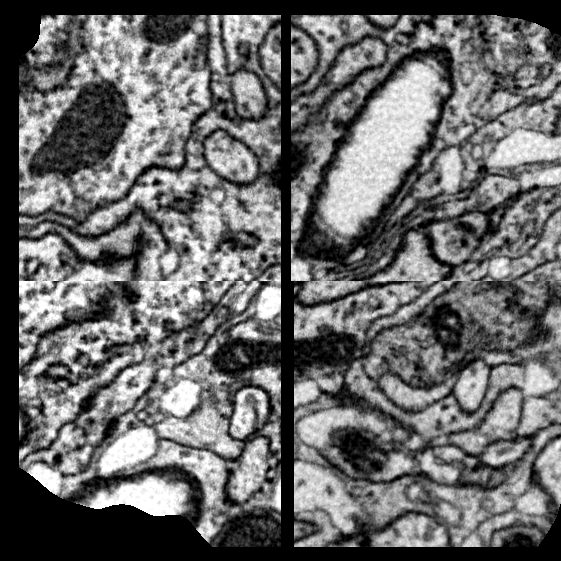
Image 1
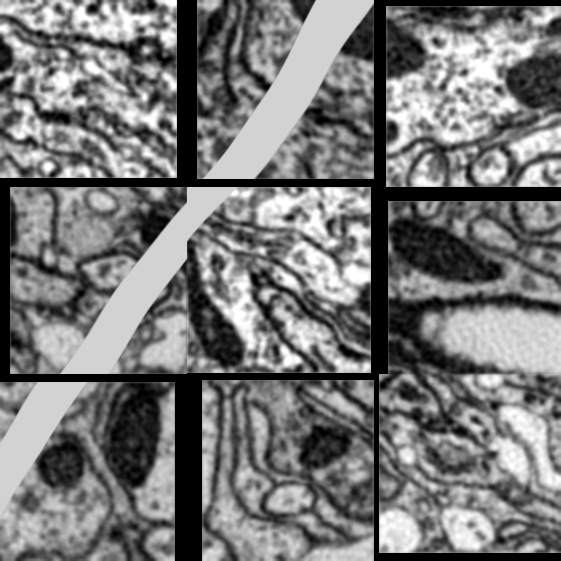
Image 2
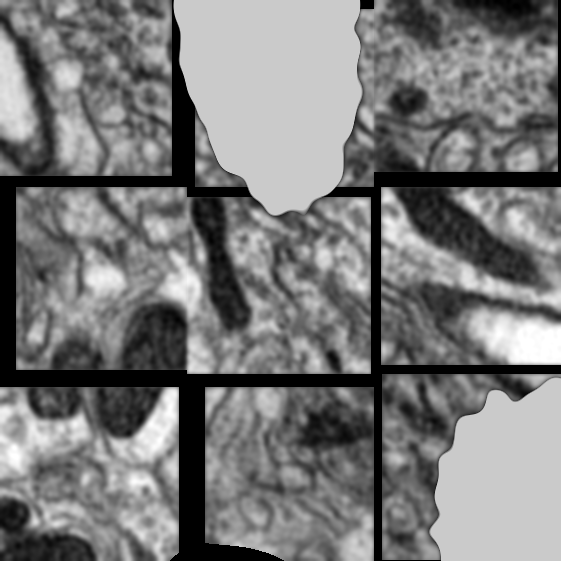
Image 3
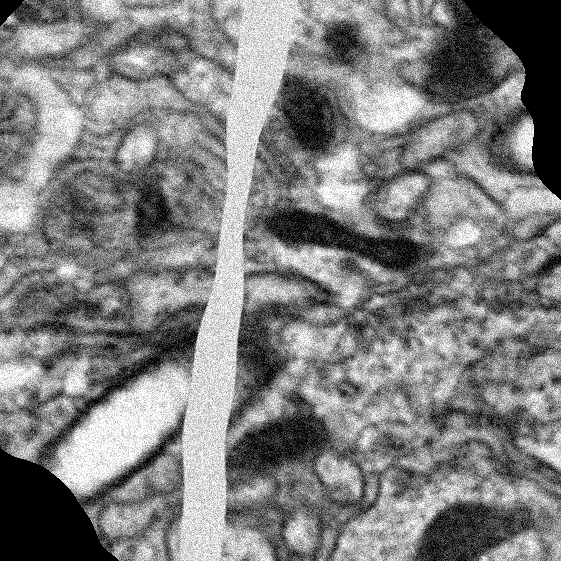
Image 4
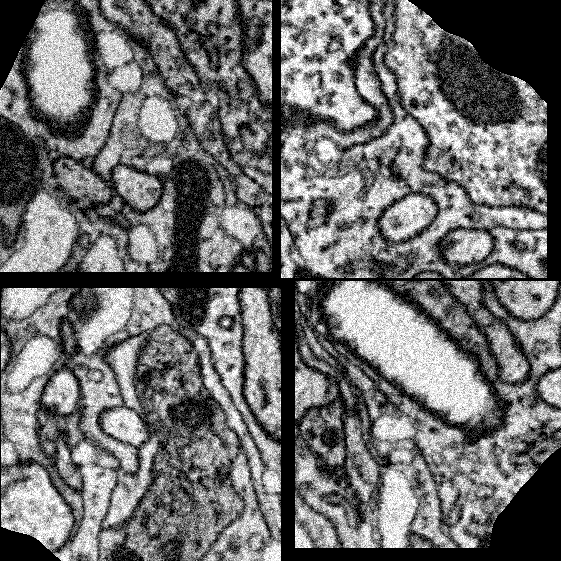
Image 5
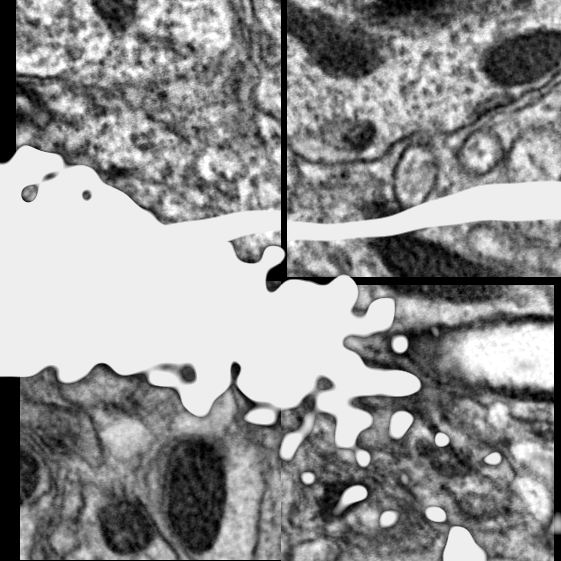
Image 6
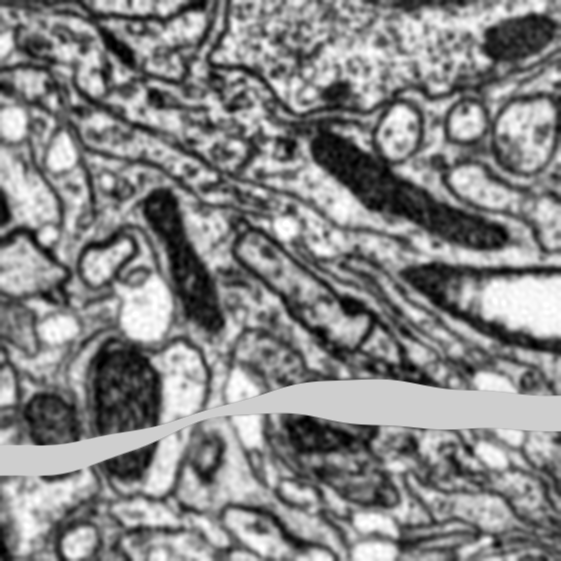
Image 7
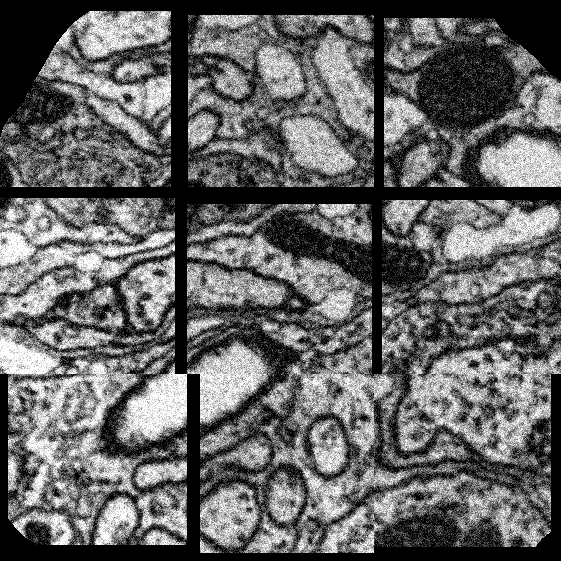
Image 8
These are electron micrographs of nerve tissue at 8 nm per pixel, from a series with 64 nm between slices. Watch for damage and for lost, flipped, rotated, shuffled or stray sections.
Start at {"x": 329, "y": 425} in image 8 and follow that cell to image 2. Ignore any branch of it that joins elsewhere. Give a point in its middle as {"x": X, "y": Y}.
{"x": 428, "y": 180}

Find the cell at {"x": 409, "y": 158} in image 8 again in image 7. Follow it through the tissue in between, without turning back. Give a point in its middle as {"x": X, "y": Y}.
{"x": 20, "y": 267}

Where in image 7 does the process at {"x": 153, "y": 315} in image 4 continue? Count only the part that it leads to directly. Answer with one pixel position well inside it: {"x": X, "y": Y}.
{"x": 307, "y": 299}

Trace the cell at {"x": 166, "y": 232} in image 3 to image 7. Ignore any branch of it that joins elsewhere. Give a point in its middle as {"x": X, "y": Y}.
{"x": 99, "y": 266}

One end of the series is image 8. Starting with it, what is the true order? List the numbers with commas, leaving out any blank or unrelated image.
8, 5, 1, 4, 2, 6, 3, 7

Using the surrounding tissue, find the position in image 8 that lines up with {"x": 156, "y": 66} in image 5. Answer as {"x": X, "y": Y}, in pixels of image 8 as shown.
{"x": 524, "y": 259}

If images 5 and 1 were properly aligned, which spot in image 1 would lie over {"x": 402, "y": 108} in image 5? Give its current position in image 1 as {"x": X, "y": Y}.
{"x": 126, "y": 186}

